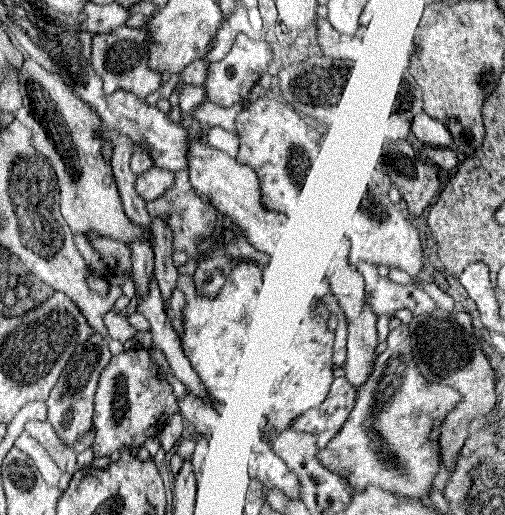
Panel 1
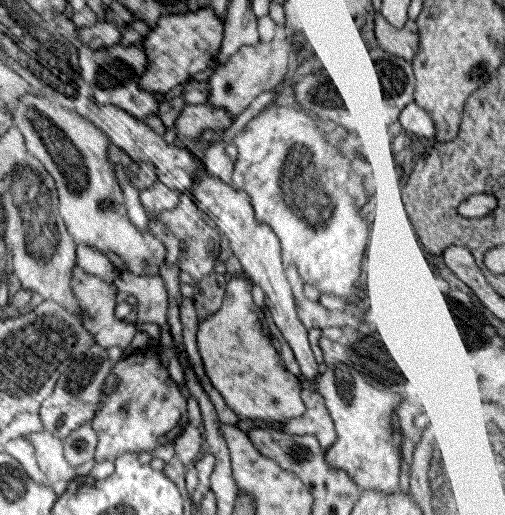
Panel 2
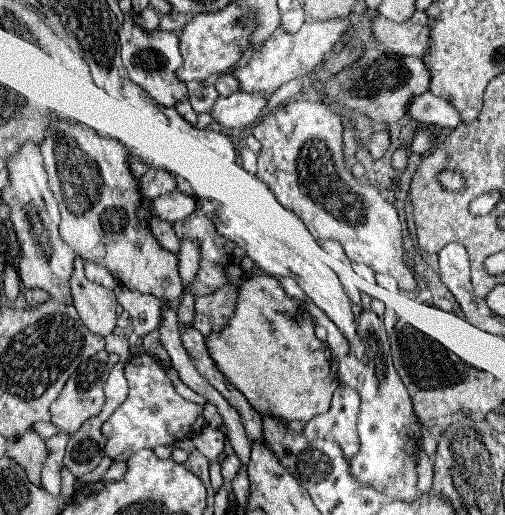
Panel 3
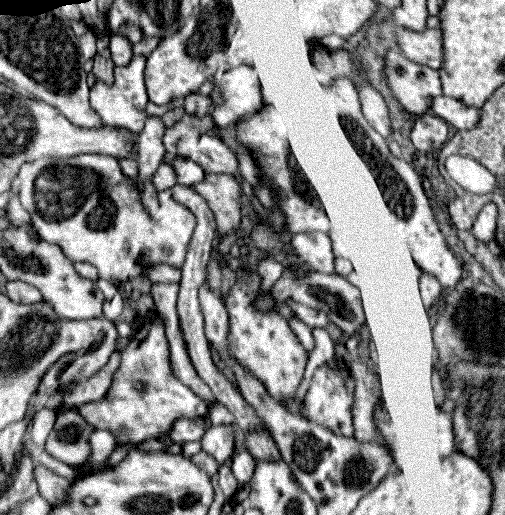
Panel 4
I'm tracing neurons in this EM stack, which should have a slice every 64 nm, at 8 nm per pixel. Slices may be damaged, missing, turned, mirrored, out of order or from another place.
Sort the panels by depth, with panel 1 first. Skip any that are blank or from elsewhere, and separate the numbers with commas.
1, 2, 3, 4

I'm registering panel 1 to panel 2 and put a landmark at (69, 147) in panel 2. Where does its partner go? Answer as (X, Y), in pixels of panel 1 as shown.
(73, 143)

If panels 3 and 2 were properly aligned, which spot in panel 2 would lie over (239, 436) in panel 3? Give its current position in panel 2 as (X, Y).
(219, 435)

